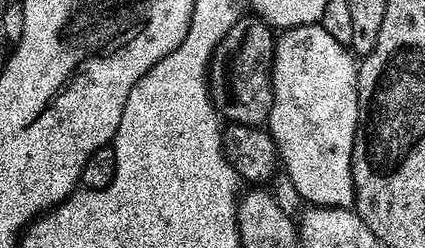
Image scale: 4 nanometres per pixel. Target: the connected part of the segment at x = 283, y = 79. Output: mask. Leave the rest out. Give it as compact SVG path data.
M320 23L303 25L302 27L291 27L282 30L276 36L273 48L273 104L267 130L269 136L275 141L280 166L283 173L295 185L299 197L306 204L315 207L348 207L354 206L353 201L353 146L355 145L355 133L357 132L357 118L359 117L359 105L357 104L357 68L358 60L351 54L350 48L346 44L335 41L327 29L323 29Z

